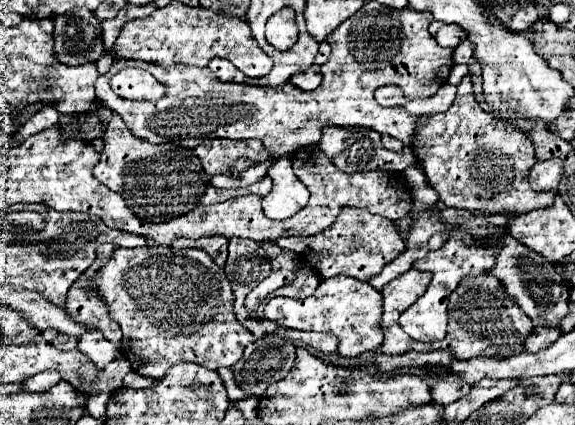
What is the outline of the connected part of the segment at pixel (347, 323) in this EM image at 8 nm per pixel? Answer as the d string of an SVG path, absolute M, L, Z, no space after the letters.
M333 276L321 280L317 290L305 300L273 298L265 306L265 316L283 328L333 334L337 338L339 356L359 356L363 352L377 350L383 342L379 328L382 313L382 295L367 282L349 276Z

